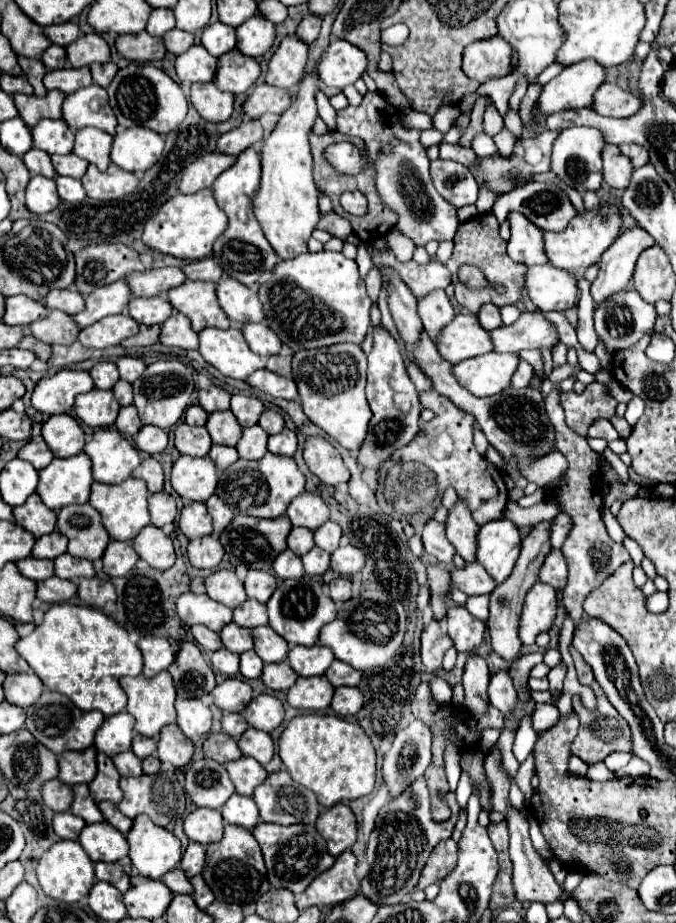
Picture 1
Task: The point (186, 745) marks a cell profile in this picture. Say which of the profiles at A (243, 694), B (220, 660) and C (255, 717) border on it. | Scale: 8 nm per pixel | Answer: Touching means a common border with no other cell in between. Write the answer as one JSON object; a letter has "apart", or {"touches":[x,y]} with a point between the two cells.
{"A":"apart","B":"apart","C":"apart"}

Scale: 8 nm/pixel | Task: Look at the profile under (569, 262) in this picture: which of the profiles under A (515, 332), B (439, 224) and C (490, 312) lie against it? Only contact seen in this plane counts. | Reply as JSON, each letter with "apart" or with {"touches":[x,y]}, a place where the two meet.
{"A":"apart","B":"apart","C":"apart"}

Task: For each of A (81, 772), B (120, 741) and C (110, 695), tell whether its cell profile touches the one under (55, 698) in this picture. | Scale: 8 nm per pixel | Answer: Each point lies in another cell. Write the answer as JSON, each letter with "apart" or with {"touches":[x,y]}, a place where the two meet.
{"A":{"touches":[75,750]},"B":{"touches":[96,731]},"C":{"touches":[74,703]}}

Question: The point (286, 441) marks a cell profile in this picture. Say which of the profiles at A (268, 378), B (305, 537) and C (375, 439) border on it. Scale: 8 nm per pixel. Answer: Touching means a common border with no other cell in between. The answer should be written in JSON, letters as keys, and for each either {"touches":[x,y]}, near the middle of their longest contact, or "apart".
{"A":"apart","B":"apart","C":"apart"}

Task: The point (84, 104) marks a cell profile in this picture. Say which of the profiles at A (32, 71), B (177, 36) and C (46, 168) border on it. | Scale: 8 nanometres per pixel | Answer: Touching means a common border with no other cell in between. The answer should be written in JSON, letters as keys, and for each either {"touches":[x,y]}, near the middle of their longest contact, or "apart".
{"A":"apart","B":"apart","C":"apart"}

